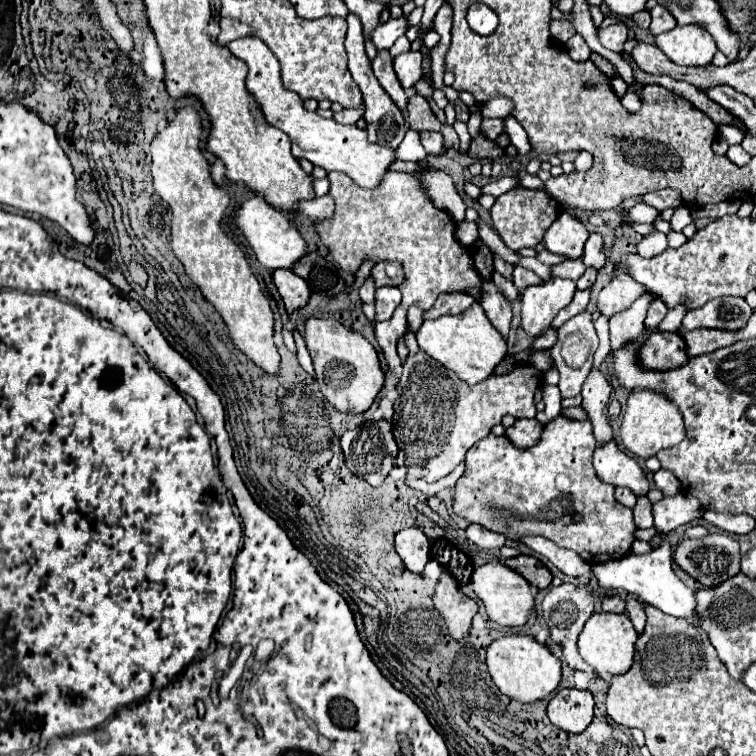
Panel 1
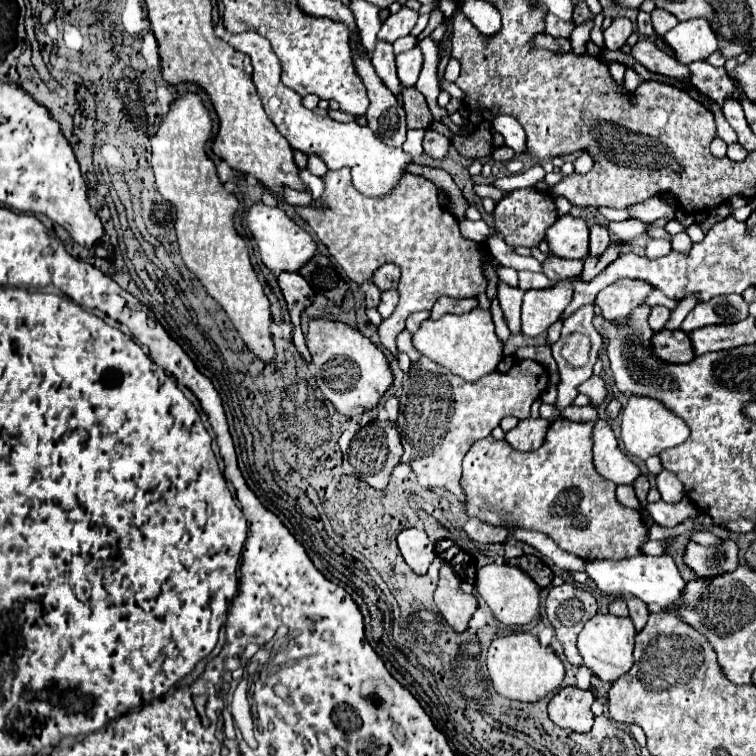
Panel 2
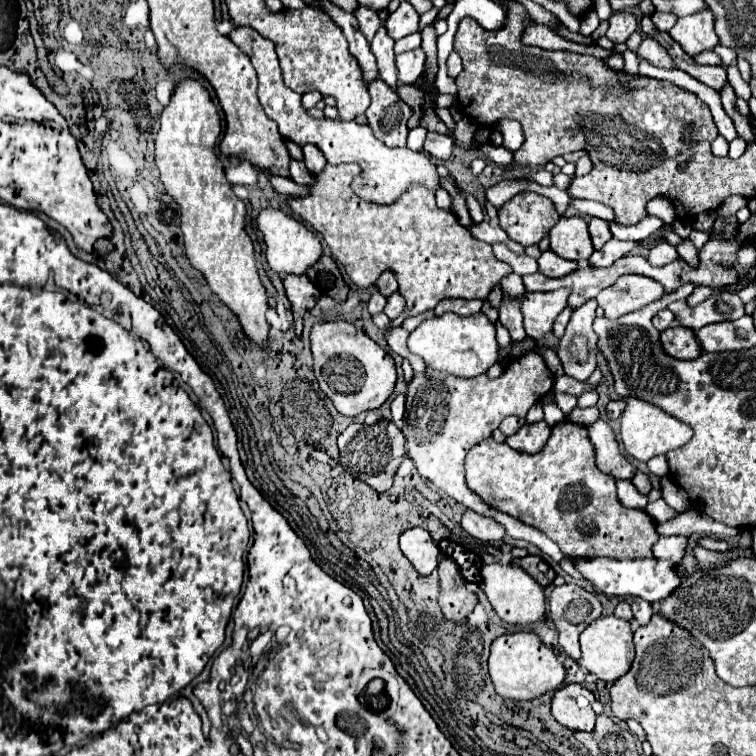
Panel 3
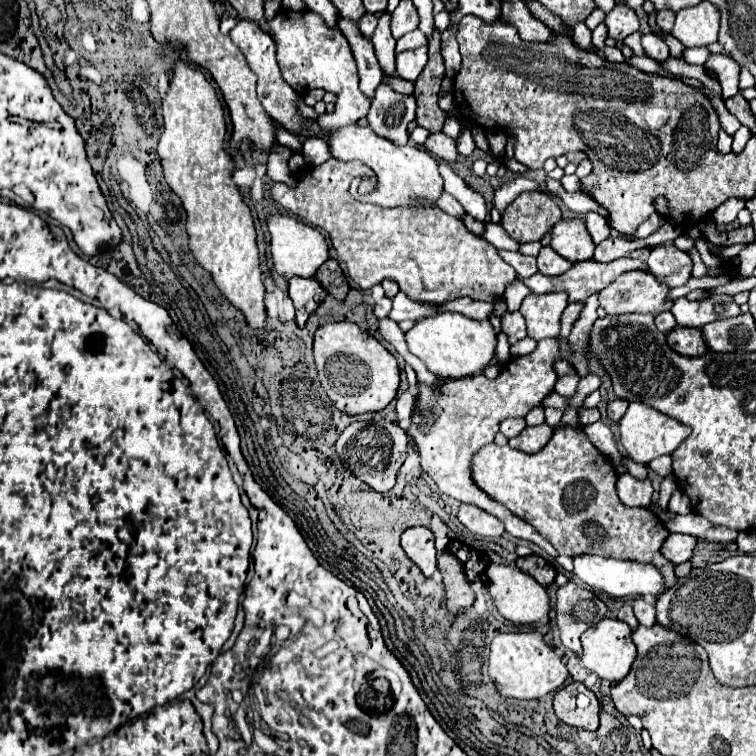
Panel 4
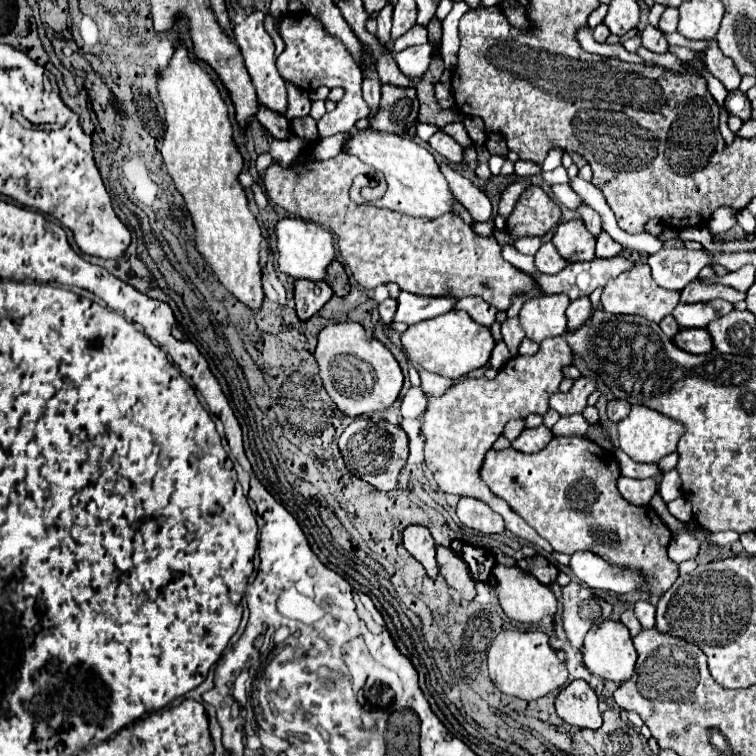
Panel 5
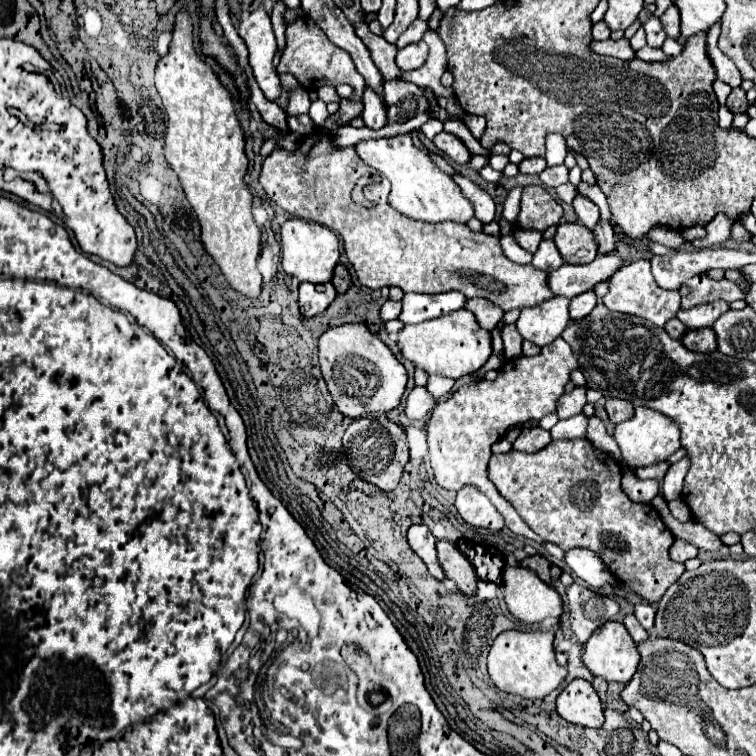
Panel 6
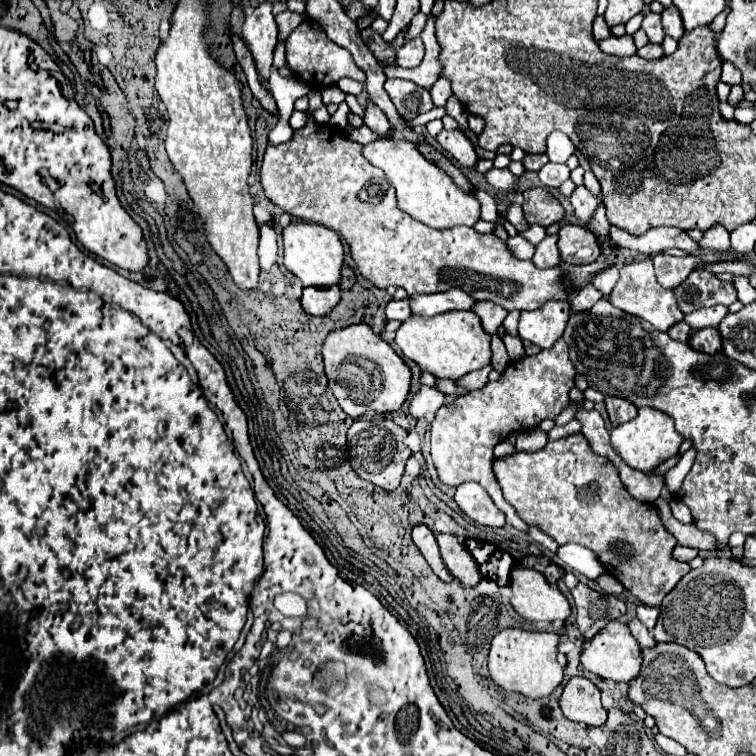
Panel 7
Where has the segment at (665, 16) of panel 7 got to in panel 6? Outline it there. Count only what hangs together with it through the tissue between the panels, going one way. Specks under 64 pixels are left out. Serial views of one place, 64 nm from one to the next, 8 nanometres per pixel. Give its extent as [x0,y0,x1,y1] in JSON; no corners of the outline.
[660,6,680,38]

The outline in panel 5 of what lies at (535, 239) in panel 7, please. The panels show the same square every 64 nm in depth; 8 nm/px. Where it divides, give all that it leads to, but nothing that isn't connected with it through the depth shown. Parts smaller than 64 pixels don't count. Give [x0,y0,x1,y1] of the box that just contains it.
[514,236,540,256]

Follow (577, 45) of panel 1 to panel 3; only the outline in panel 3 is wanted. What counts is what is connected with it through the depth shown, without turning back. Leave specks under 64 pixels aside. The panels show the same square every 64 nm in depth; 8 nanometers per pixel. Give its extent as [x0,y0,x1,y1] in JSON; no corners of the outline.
[578,10,600,36]

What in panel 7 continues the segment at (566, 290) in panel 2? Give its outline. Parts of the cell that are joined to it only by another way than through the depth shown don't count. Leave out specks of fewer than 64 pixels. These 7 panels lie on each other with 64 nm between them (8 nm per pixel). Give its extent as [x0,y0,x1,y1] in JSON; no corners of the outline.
[518,300,570,348]

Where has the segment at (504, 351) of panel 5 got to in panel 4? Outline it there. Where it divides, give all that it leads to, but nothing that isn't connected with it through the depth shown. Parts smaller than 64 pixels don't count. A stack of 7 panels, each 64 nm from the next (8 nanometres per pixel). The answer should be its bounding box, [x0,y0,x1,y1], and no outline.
[496,332,510,364]

